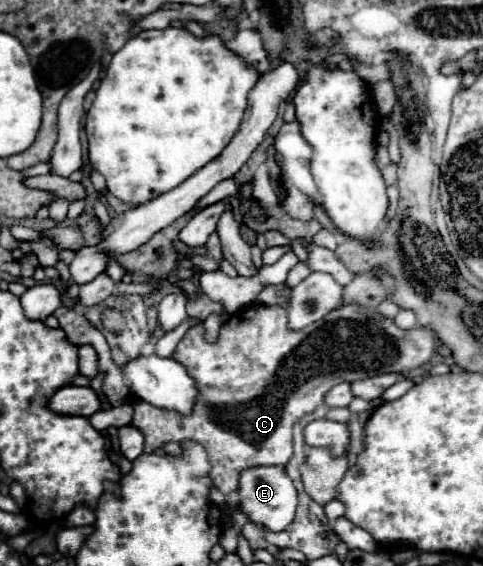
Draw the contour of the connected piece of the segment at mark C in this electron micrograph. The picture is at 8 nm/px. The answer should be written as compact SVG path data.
M255 304L247 310L231 314L229 320L221 324L219 336L215 342L207 342L203 336L203 322L191 326L181 342L177 344L171 358L183 364L189 376L199 388L199 396L193 404L191 414L183 416L175 410L161 410L153 404L147 404L139 398L131 400L133 420L131 424L145 436L145 452L157 450L163 442L175 442L183 438L199 440L209 454L213 472L211 478L215 486L223 492L235 492L239 486L239 472L243 468L253 468L259 464L285 466L293 454L293 424L303 418L307 412L313 412L321 402L325 392L339 382L355 382L371 378L385 372L405 374L413 368L423 366L439 344L427 328L399 330L393 320L383 318L375 308L363 306L341 306L335 312L329 312L325 320L313 322L299 332L291 332L285 326L285 308L283 306L265 306Z

